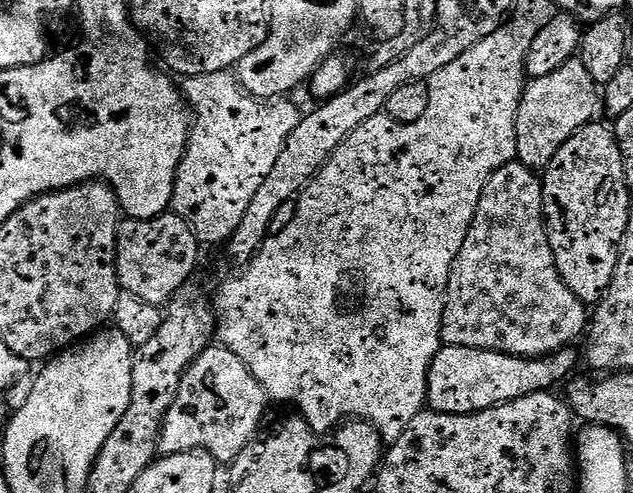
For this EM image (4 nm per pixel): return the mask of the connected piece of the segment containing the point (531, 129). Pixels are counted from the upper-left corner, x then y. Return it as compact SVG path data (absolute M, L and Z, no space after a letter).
M573 58L570 62L562 62L558 70L546 74L546 78L537 80L529 79L524 86L524 93L518 106L518 118L516 119L516 160L533 170L543 170L548 167L548 163L558 154L570 137L582 130L582 126L593 123L597 119L596 111L599 113L602 108L602 92L590 78L590 70L578 58Z

